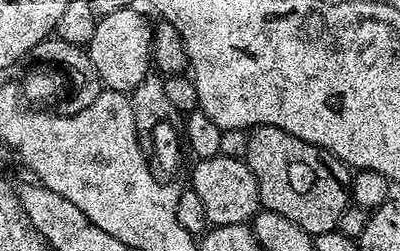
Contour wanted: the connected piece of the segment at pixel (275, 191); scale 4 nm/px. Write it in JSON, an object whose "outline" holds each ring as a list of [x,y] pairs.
{"outline":[[[255,126],[248,133],[248,152],[244,161],[248,164],[248,168],[252,168],[252,176],[256,176],[261,209],[271,210],[279,216],[293,220],[309,234],[323,234],[329,230],[337,230],[340,216],[348,205],[348,186],[345,181],[341,182],[334,175],[334,170],[330,167],[331,159],[321,146],[314,146],[311,142],[300,140],[284,132],[284,128]]]}

